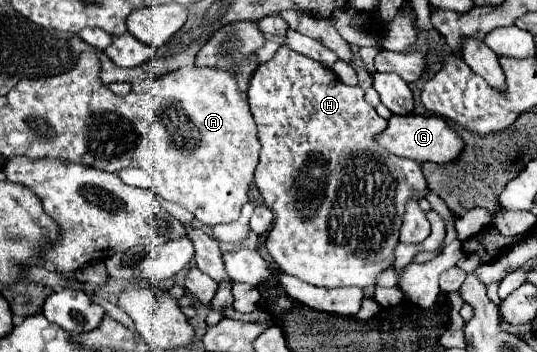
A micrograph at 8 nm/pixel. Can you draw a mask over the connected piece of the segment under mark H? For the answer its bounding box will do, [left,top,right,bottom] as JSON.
[247,45,427,289]

